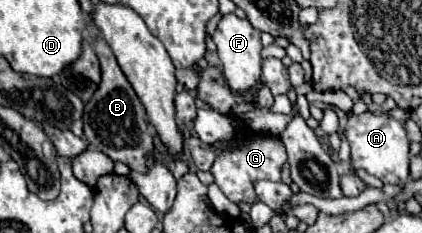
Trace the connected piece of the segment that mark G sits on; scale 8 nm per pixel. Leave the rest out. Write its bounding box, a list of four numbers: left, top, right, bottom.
[210,131,286,205]

